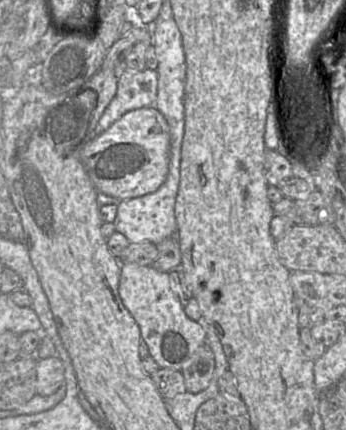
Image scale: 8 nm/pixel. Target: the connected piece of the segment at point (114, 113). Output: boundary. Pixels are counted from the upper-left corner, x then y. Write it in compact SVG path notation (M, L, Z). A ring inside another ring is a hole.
M123 69L117 82L117 91L103 115L101 116L94 136L105 132L125 113L144 107L155 107L157 100L158 74L156 70Z

